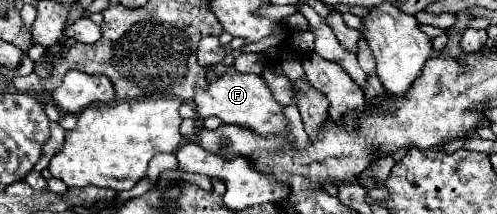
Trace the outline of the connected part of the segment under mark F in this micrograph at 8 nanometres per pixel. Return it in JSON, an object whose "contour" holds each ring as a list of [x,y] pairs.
{"contour":[[[241,72],[221,74],[215,80],[209,80],[209,88],[199,90],[199,94],[195,94],[193,102],[195,102],[195,110],[201,118],[217,116],[225,124],[239,124],[239,126],[255,130],[261,136],[289,134],[289,126],[287,126],[289,122],[283,114],[283,106],[279,106],[279,102],[275,102],[271,90],[263,82],[263,78],[257,74],[241,74]]]}

